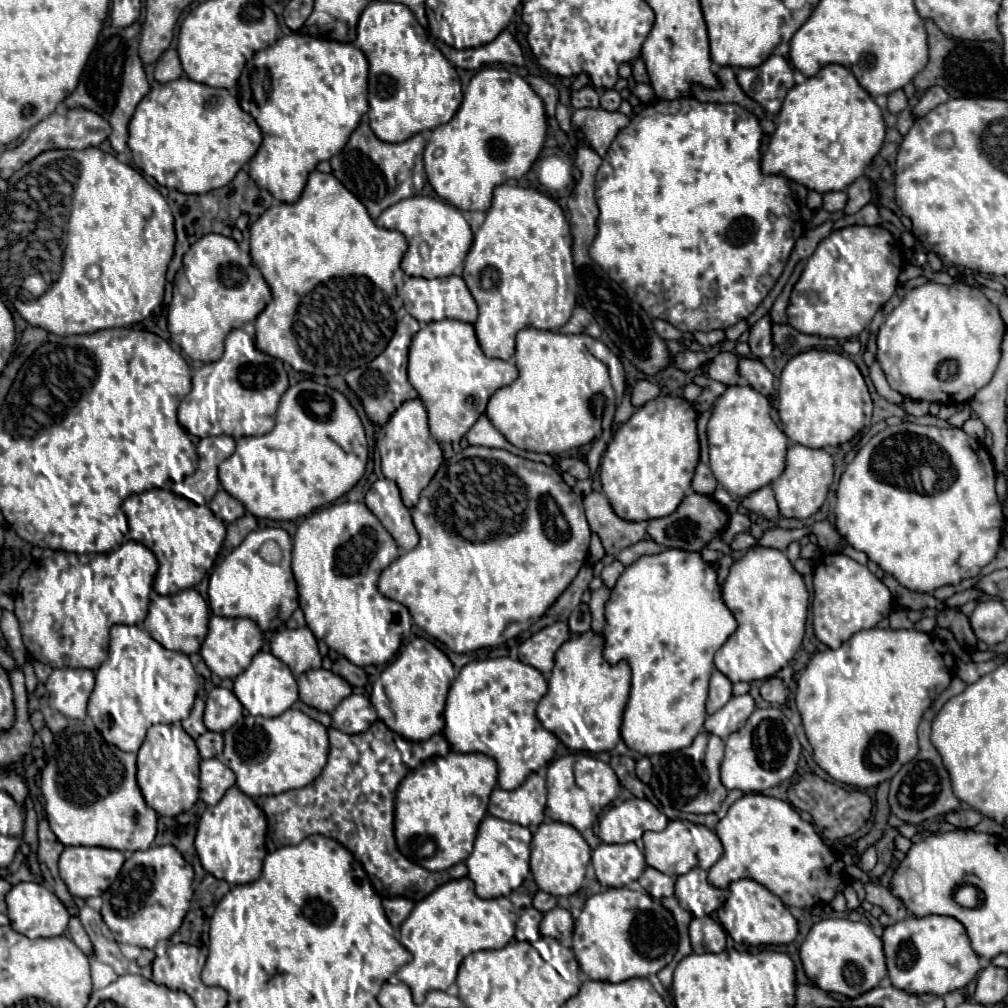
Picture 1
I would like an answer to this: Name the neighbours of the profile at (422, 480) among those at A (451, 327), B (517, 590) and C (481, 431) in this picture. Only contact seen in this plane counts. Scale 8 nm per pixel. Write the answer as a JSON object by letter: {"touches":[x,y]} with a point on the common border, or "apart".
{"A":{"touches":[427,419]},"B":{"touches":[426,486]},"C":"apart"}

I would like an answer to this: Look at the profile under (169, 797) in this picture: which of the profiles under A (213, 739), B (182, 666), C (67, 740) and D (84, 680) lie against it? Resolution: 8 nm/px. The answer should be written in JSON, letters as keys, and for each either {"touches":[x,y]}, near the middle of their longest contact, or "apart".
{"A":{"touches":[197,748]},"B":{"touches":[153,725]},"C":{"touches":[140,788]},"D":"apart"}

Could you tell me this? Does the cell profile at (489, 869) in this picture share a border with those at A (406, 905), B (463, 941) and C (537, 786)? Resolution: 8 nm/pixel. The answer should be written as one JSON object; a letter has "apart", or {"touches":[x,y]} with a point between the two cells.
{"A":"apart","B":{"touches":[483,897]},"C":{"touches":[509,821]}}

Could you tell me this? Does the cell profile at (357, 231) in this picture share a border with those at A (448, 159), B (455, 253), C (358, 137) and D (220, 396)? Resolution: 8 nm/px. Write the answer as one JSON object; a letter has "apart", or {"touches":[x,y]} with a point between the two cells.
{"A":"apart","B":{"touches":[404,237]},"C":{"touches":[354,195]},"D":{"touches":[266,353]}}

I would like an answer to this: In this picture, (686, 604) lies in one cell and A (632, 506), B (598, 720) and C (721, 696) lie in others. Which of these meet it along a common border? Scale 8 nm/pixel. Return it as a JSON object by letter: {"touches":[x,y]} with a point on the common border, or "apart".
{"A":"apart","B":{"touches":[629,683]},"C":{"touches":[707,691]}}

